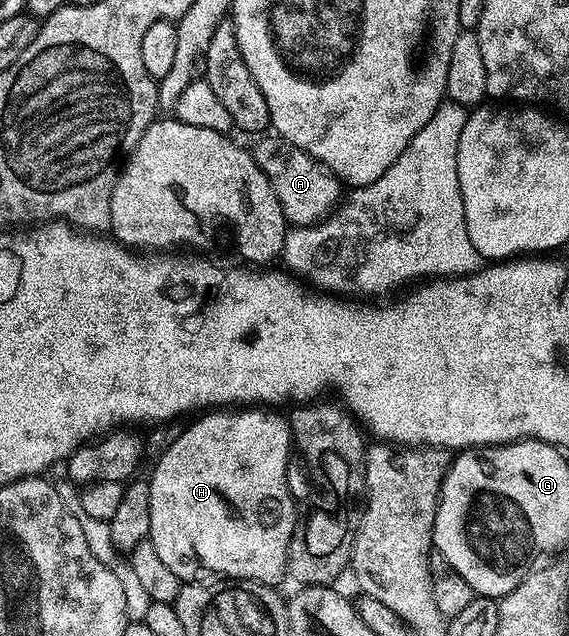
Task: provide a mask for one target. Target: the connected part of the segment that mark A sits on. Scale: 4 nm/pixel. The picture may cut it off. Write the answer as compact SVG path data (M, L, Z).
M262 135L255 141L258 142L252 145L252 152L256 163L268 175L268 183L272 183L272 191L276 191L276 199L280 199L280 207L291 226L317 225L338 209L344 197L344 185L327 165L283 137Z

